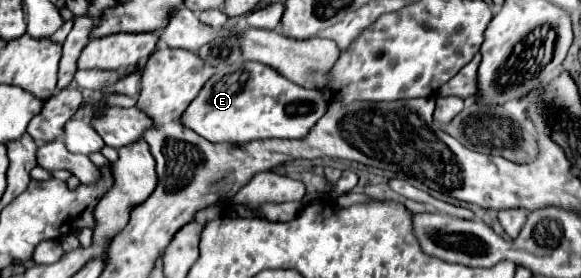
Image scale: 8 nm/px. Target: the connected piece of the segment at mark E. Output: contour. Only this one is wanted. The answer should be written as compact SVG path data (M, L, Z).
M243 60L243 64L225 66L205 82L201 92L181 114L181 126L215 144L249 144L267 138L303 138L325 110L327 102L319 90L301 88L265 64Z

